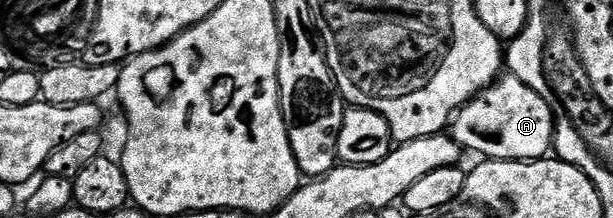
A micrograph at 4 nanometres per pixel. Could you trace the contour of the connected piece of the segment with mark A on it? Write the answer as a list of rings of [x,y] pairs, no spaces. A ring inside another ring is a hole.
[[[505,73],[460,107],[451,120],[451,134],[466,152],[478,151],[486,160],[543,159],[553,146],[553,110],[535,89]]]

